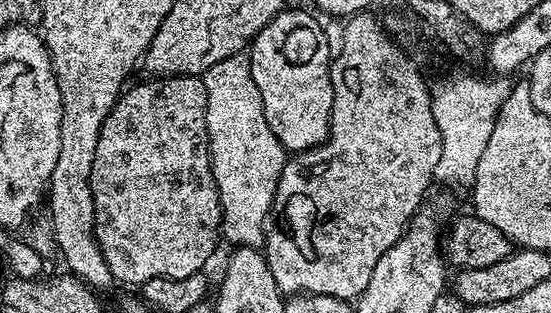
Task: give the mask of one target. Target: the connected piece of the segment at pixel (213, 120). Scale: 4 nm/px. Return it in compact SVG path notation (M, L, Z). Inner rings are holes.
M247 53L218 60L218 64L204 71L202 81L208 152L212 156L212 175L220 197L223 237L229 238L232 244L263 247L276 185L286 161L284 145L270 132L270 124L266 124L262 96L258 84L254 84Z

